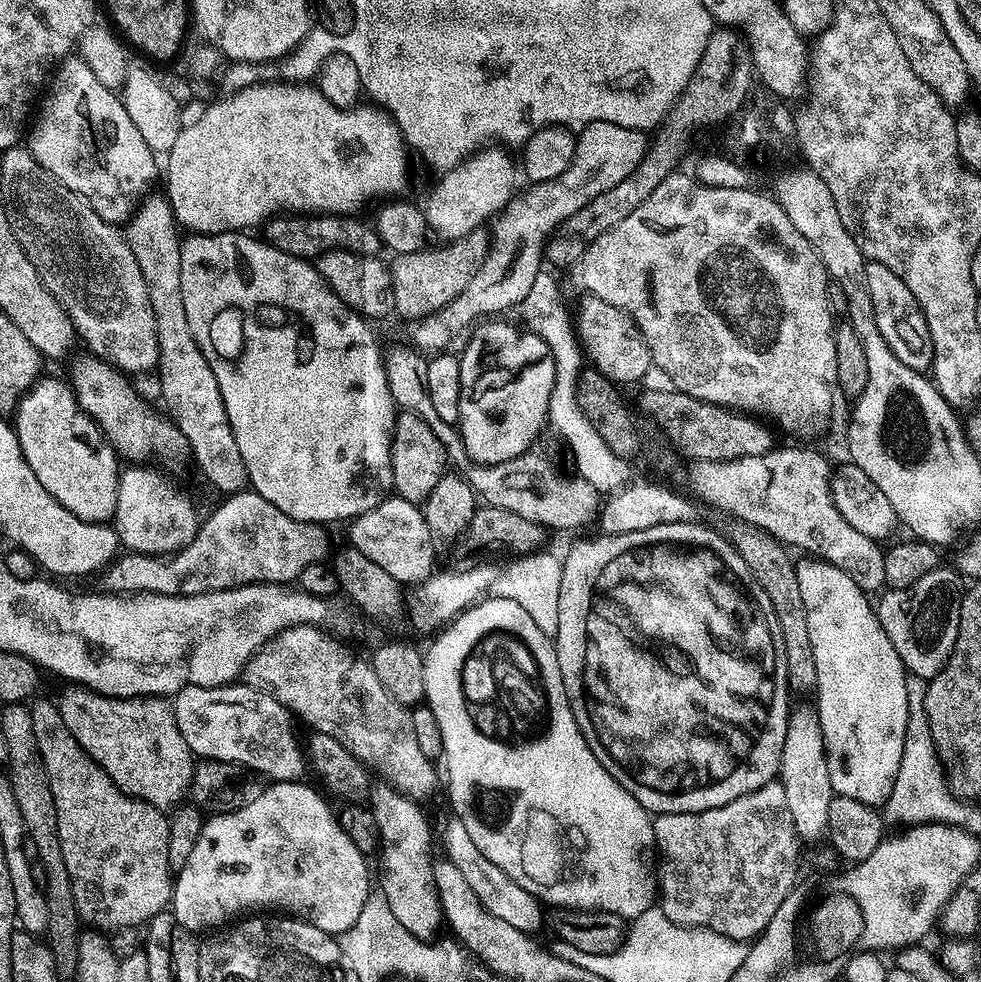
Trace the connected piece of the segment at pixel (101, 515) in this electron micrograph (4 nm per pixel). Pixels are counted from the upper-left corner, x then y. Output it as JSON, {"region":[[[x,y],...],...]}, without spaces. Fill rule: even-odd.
{"region":[[[37,380],[16,408],[14,427],[30,470],[70,514],[91,524],[106,524],[115,517],[122,471],[121,465],[116,465],[118,453],[95,419],[80,407],[71,383]]]}

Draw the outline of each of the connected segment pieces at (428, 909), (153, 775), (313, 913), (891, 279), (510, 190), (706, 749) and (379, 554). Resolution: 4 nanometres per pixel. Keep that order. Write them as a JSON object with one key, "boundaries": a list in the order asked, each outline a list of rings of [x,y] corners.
{"boundaries":[[[[387,782],[379,783],[373,783],[370,788],[370,809],[377,823],[378,856],[384,859],[384,873],[378,888],[384,893],[386,902],[390,902],[394,918],[419,940],[431,941],[437,935],[435,932],[442,928],[440,899],[432,877],[434,828],[432,832],[417,801],[403,796]]],[[[68,686],[58,699],[60,717],[70,730],[74,742],[89,756],[109,778],[133,800],[154,806],[161,810],[172,810],[189,795],[192,787],[194,757],[182,730],[178,730],[175,707],[159,696],[101,696],[83,686]]],[[[294,780],[269,783],[264,792],[254,798],[254,802],[250,802],[241,808],[234,808],[230,812],[217,811],[212,814],[216,816],[209,815],[205,819],[202,834],[198,838],[198,842],[194,842],[194,850],[190,850],[190,858],[186,862],[186,866],[182,866],[175,873],[172,886],[170,911],[186,931],[193,934],[201,934],[200,932],[204,931],[204,933],[207,933],[209,930],[219,929],[221,926],[235,921],[241,914],[248,914],[253,910],[279,910],[293,918],[305,920],[307,924],[318,926],[318,930],[333,934],[343,934],[346,930],[350,930],[350,926],[354,926],[354,922],[358,922],[358,914],[362,914],[362,906],[366,902],[370,891],[367,864],[369,861],[363,855],[360,855],[358,847],[354,846],[354,842],[343,832],[342,826],[337,821],[337,813],[334,808],[332,810],[331,806],[310,785],[304,783]]],[[[865,263],[866,286],[870,289],[870,298],[874,301],[874,319],[878,321],[878,330],[882,338],[886,338],[886,346],[894,350],[894,354],[916,372],[927,373],[932,367],[932,343],[930,328],[926,326],[926,318],[914,298],[910,294],[910,286],[894,274],[887,266]]],[[[496,148],[481,150],[439,177],[440,181],[428,196],[428,209],[423,209],[422,216],[425,221],[428,219],[433,234],[441,236],[441,241],[457,240],[470,234],[470,230],[487,225],[487,220],[503,213],[505,206],[517,195],[518,164],[504,152],[507,151]]],[[[674,522],[666,526],[650,526],[650,530],[634,530],[634,534],[622,534],[621,536],[597,535],[597,540],[580,540],[568,556],[563,557],[564,569],[562,570],[562,590],[558,593],[558,630],[554,637],[556,653],[558,654],[558,666],[562,670],[562,682],[566,686],[566,698],[574,718],[578,722],[578,730],[586,738],[594,758],[602,762],[602,766],[613,776],[626,791],[634,794],[637,802],[650,814],[661,812],[705,812],[718,806],[726,806],[742,798],[746,793],[753,792],[759,788],[768,788],[777,779],[780,771],[780,759],[782,758],[782,746],[786,742],[786,730],[788,729],[788,675],[786,674],[786,654],[782,646],[782,630],[778,626],[778,618],[774,614],[774,606],[770,606],[770,598],[766,598],[766,590],[754,582],[754,574],[750,574],[750,566],[742,562],[742,558],[734,550],[729,540],[725,540],[715,527],[707,528],[701,522]]],[[[390,496],[378,506],[355,517],[349,527],[351,527],[348,532],[349,538],[352,539],[349,540],[351,547],[366,554],[366,558],[370,558],[370,562],[374,562],[374,566],[382,566],[382,570],[386,570],[386,574],[390,574],[390,578],[397,580],[401,586],[418,585],[432,575],[434,571],[434,565],[432,565],[434,537],[430,534],[429,527],[426,526],[423,511],[417,505],[406,502],[400,497]]]]}

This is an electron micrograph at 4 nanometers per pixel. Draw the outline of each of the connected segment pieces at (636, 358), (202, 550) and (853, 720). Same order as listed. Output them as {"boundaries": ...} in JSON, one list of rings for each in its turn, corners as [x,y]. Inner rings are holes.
{"boundaries":[[[[588,294],[583,298],[585,300],[580,306],[580,318],[578,314],[578,334],[594,366],[618,386],[632,384],[642,379],[648,371],[653,371],[652,351],[632,316],[618,306],[610,306],[610,302],[606,302],[602,296]]],[[[245,490],[242,492],[234,492],[223,497],[224,500],[212,513],[207,517],[203,517],[200,529],[194,534],[194,538],[186,547],[180,549],[179,552],[169,555],[167,558],[163,556],[147,556],[141,552],[128,552],[112,561],[111,564],[103,571],[99,577],[99,587],[108,594],[141,594],[145,592],[153,592],[162,596],[197,596],[198,594],[206,594],[207,592],[217,592],[218,590],[226,590],[227,588],[237,588],[243,584],[283,584],[291,585],[293,582],[299,581],[302,570],[306,570],[306,566],[321,563],[329,555],[328,552],[328,536],[323,527],[319,524],[304,524],[300,520],[290,518],[286,514],[282,514],[282,510],[278,510],[276,506],[270,502],[266,502],[266,498],[262,498],[257,492]]],[[[815,558],[799,561],[796,574],[802,603],[806,606],[806,626],[810,626],[810,646],[814,646],[814,666],[818,670],[814,689],[815,711],[824,735],[832,791],[838,796],[858,798],[858,802],[883,805],[902,762],[902,746],[908,725],[909,673],[902,658],[898,658],[898,650],[894,650],[890,638],[886,638],[886,630],[882,630],[873,601],[868,601],[871,600],[869,593],[861,590],[850,574]]]]}

